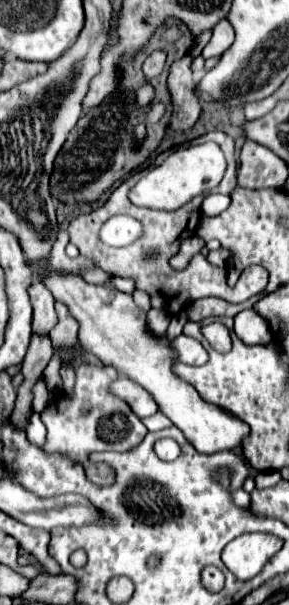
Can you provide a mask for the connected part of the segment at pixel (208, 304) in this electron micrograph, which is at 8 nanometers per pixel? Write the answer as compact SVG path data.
M263 293L247 299L245 303L239 303L239 305L231 305L223 299L217 299L217 297L207 297L207 299L197 299L193 301L189 307L187 307L187 313L189 313L189 319L191 321L201 321L203 317L217 317L217 315L227 315L227 317L235 317L241 309L251 309L259 299L261 299Z

